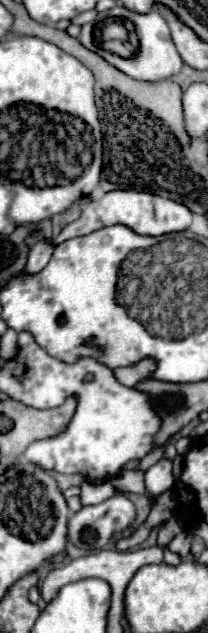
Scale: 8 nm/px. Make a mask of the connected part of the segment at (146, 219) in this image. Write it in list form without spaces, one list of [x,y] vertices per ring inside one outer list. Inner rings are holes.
[[[112,190],[106,192],[102,196],[92,198],[84,208],[82,214],[76,222],[68,224],[54,240],[52,246],[58,246],[70,238],[78,238],[78,236],[86,236],[94,230],[106,228],[106,226],[114,226],[114,224],[122,224],[130,230],[134,230],[140,236],[162,236],[162,234],[170,234],[170,232],[182,232],[188,230],[192,222],[192,212],[178,202],[172,202],[168,198],[156,196],[156,194],[148,194],[148,192],[136,192],[136,190]]]

